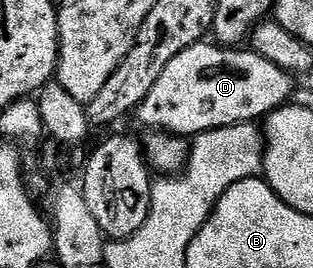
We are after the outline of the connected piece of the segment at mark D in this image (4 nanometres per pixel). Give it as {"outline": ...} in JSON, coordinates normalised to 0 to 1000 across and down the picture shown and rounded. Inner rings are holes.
{"outline":[[[645,157],[585,187],[585,201],[546,216],[546,235],[534,243],[534,261],[521,261],[508,306],[482,321],[482,351],[470,351],[470,366],[457,366],[457,381],[438,399],[431,444],[466,485],[626,515],[645,493],[671,493],[690,478],[831,451],[882,403],[914,399],[942,358],[936,272],[879,246],[879,231],[853,231],[853,216],[815,190],[770,190],[783,187],[760,187],[744,172],[696,172],[681,157]]]}

